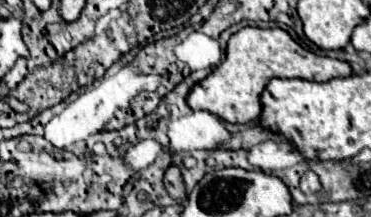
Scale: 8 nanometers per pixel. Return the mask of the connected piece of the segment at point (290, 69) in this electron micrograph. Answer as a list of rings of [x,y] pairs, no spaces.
[[[245,26],[227,40],[225,60],[193,90],[187,94],[187,104],[193,110],[207,110],[231,124],[245,124],[257,120],[261,112],[259,94],[271,78],[303,78],[315,82],[327,82],[337,76],[353,74],[351,66],[341,60],[327,56],[317,56],[301,48],[291,36],[281,28],[257,28]]]

